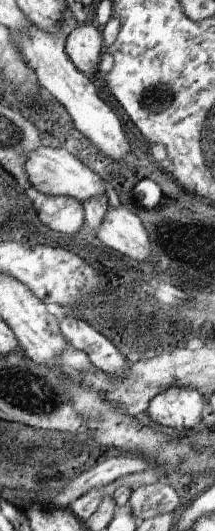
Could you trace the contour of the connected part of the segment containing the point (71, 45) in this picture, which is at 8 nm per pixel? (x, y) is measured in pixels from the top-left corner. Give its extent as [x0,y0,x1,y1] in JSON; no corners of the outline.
[65,25,103,73]

